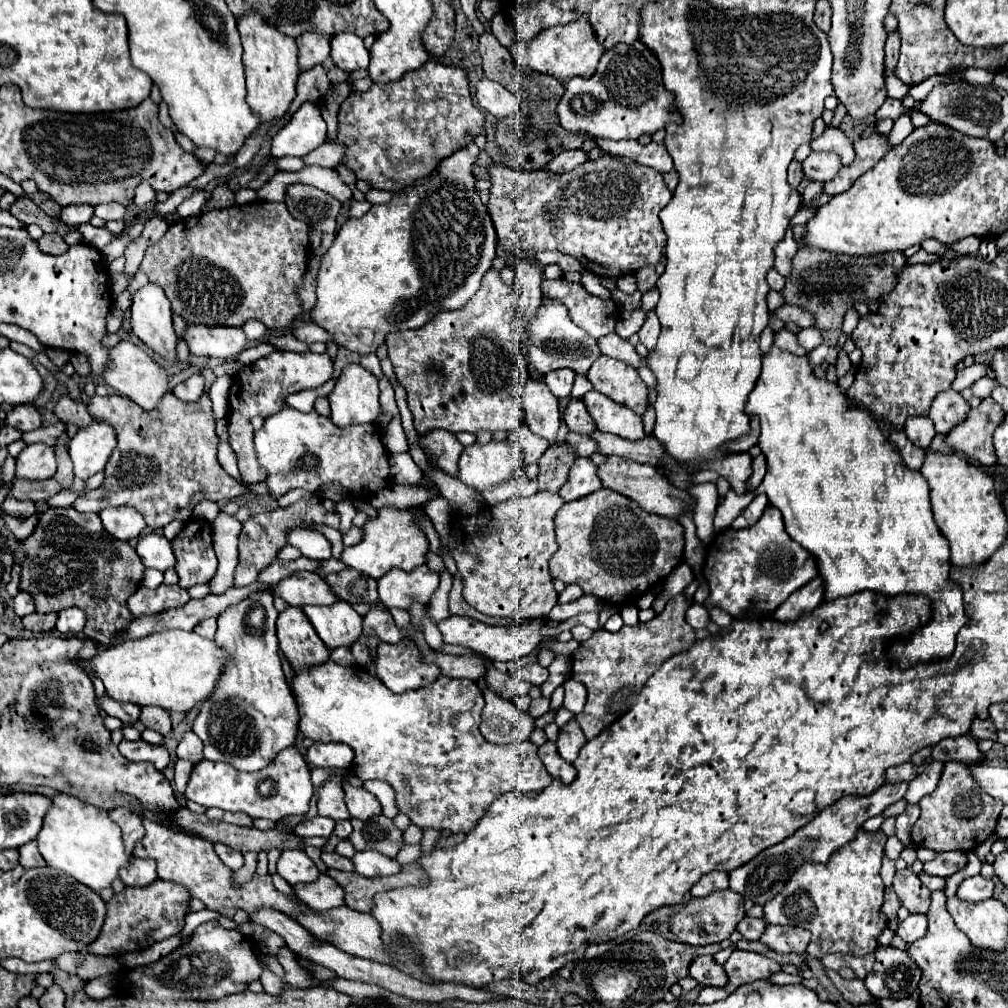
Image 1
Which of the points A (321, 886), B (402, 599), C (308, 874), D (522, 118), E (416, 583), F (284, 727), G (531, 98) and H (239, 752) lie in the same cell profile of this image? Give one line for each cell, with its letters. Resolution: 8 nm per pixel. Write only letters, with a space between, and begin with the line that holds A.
A
B E
C
D G
F H

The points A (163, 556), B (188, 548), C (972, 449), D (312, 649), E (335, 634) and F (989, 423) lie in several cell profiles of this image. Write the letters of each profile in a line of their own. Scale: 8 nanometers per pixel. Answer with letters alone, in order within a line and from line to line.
A
B
C F
D
E

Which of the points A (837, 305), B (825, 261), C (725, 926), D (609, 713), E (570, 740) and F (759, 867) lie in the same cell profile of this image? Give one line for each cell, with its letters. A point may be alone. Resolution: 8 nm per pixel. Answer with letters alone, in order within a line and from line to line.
A B
C
D
E
F

